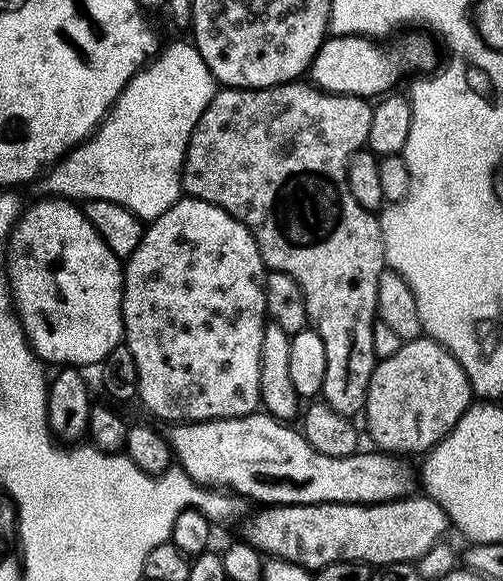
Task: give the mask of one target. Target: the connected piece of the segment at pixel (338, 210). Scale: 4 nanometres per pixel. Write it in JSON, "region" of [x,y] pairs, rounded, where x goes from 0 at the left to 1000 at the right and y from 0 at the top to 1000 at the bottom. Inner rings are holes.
{"region":[[[590,136],[571,139],[565,146],[547,146],[527,153],[431,151],[410,184],[410,191],[402,191],[402,198],[378,232],[358,315],[372,337],[392,339],[410,349],[425,349],[433,356],[441,356],[441,363],[449,363],[465,377],[473,377],[473,384],[481,384],[499,398],[527,458],[543,470],[577,473],[577,480],[584,480],[584,487],[592,487],[592,494],[600,494],[600,508],[608,508],[608,535],[618,565],[626,566],[628,575],[640,583],[640,590],[648,590],[648,652],[636,668],[640,688],[646,697],[660,701],[672,714],[706,719],[710,714],[722,713],[736,645],[751,620],[744,611],[740,565],[751,549],[748,544],[751,473],[759,473],[767,461],[753,372],[712,356],[712,348],[706,346],[704,336],[696,336],[696,322],[692,320],[692,275],[700,272],[702,263],[710,263],[714,256],[726,255],[732,248],[740,181],[720,167],[642,160],[626,146],[618,143],[602,146],[604,143],[602,138]]]}

